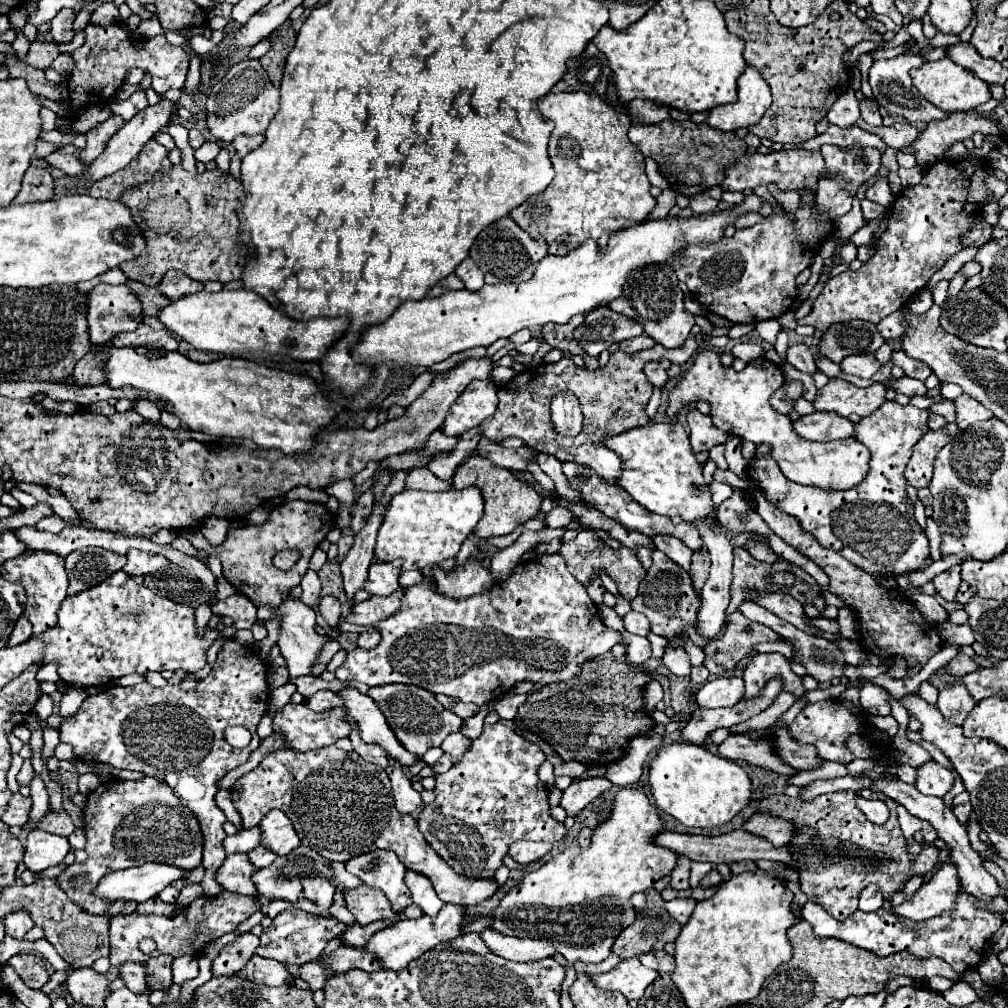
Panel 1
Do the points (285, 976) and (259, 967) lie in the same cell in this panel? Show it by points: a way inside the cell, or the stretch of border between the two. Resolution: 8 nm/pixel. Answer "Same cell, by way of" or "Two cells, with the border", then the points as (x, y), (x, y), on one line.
Same cell, by way of (272, 969)

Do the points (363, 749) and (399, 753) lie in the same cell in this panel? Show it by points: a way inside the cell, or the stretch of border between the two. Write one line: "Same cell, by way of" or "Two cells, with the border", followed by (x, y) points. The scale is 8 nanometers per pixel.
Two cells, with the border (344, 705), (347, 709), (347, 712), (359, 723), (361, 738), (365, 742), (382, 746), (388, 752), (388, 755)

